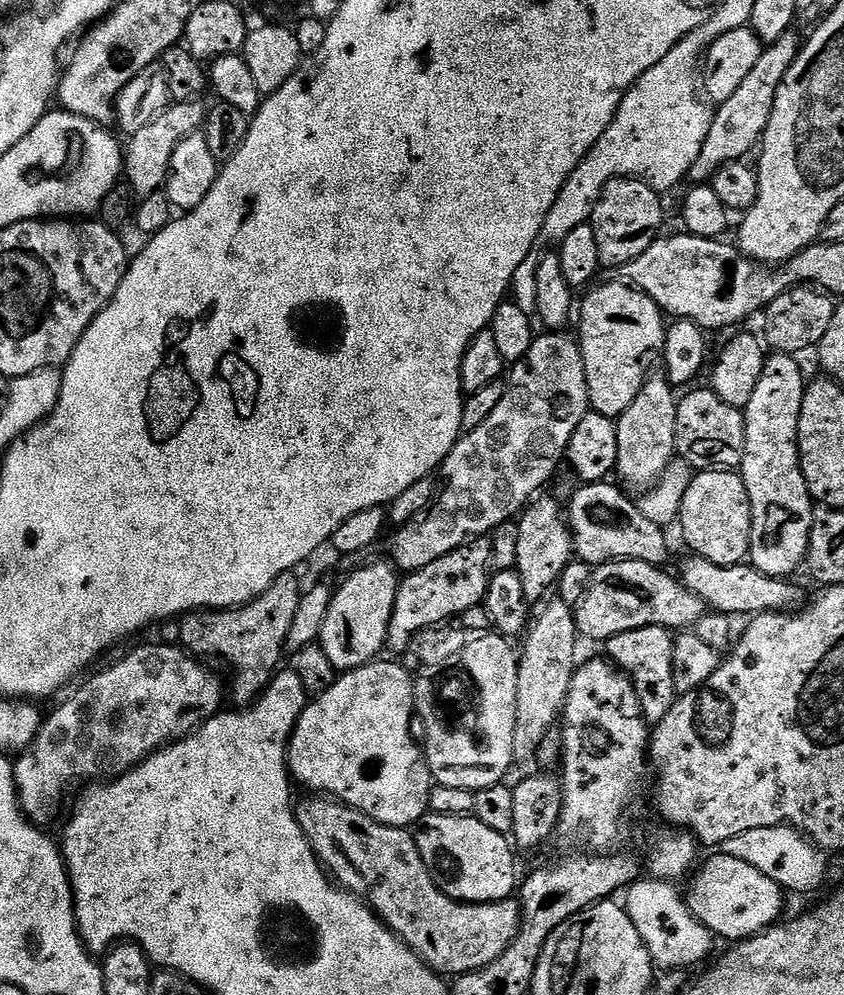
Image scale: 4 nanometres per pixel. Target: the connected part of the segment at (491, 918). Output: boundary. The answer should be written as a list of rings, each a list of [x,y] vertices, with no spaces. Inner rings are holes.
[[[308,799],[312,800],[304,800],[301,804],[299,801],[295,805],[296,821],[302,826],[321,864],[347,891],[359,896],[432,971],[448,978],[459,978],[467,972],[490,966],[490,962],[494,962],[512,945],[520,933],[522,909],[519,899],[495,900],[489,904],[461,904],[459,900],[452,900],[440,889],[437,877],[422,858],[415,835],[408,828],[380,824],[338,800]]]

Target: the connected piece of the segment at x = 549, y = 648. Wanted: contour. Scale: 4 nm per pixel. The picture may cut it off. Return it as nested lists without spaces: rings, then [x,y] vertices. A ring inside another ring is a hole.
[[[559,598],[552,599],[543,605],[545,608],[541,610],[540,617],[537,620],[535,617],[531,621],[530,631],[523,641],[524,650],[521,649],[518,660],[514,748],[516,760],[520,762],[531,757],[533,759],[539,753],[544,737],[552,730],[552,724],[555,720],[557,723],[563,711],[569,684],[578,667],[576,648],[580,640],[576,630],[576,613],[573,605]]]

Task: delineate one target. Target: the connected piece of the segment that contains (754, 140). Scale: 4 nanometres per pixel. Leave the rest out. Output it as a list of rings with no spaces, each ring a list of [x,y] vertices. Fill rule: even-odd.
[[[795,31],[782,34],[778,42],[765,47],[762,58],[758,58],[750,70],[748,77],[742,81],[742,86],[734,90],[734,98],[726,98],[712,113],[710,134],[706,134],[706,142],[702,142],[702,150],[690,166],[687,179],[693,185],[708,184],[712,176],[722,170],[722,166],[734,164],[748,158],[748,155],[757,151],[763,141],[764,131],[770,122],[770,114],[774,110],[774,98],[778,94],[778,86],[784,84],[790,66],[796,61],[796,55],[802,47],[801,37],[796,37]]]

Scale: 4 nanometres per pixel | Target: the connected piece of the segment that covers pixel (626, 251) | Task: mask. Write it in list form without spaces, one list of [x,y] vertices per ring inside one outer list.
[[[618,176],[606,182],[590,221],[594,238],[598,241],[598,258],[605,269],[618,270],[626,266],[626,262],[634,262],[638,254],[650,250],[652,243],[661,235],[660,227],[664,224],[664,204],[660,200],[663,200],[661,193],[631,176]]]

